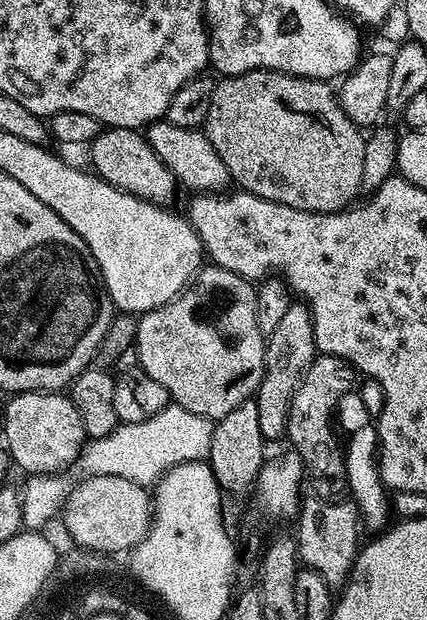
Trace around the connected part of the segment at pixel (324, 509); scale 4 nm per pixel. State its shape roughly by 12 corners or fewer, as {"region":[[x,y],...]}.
{"region":[[304,498],[298,562],[342,588],[359,554],[354,502]]}

